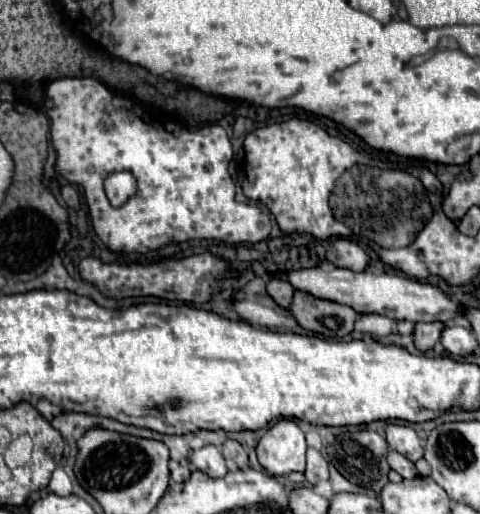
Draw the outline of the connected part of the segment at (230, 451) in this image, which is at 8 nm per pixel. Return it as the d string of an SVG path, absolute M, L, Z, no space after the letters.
M227 440L227 442L223 444L223 454L225 454L227 460L233 460L239 468L245 468L245 466L249 464L243 446L241 446L239 442L235 442L235 440Z

